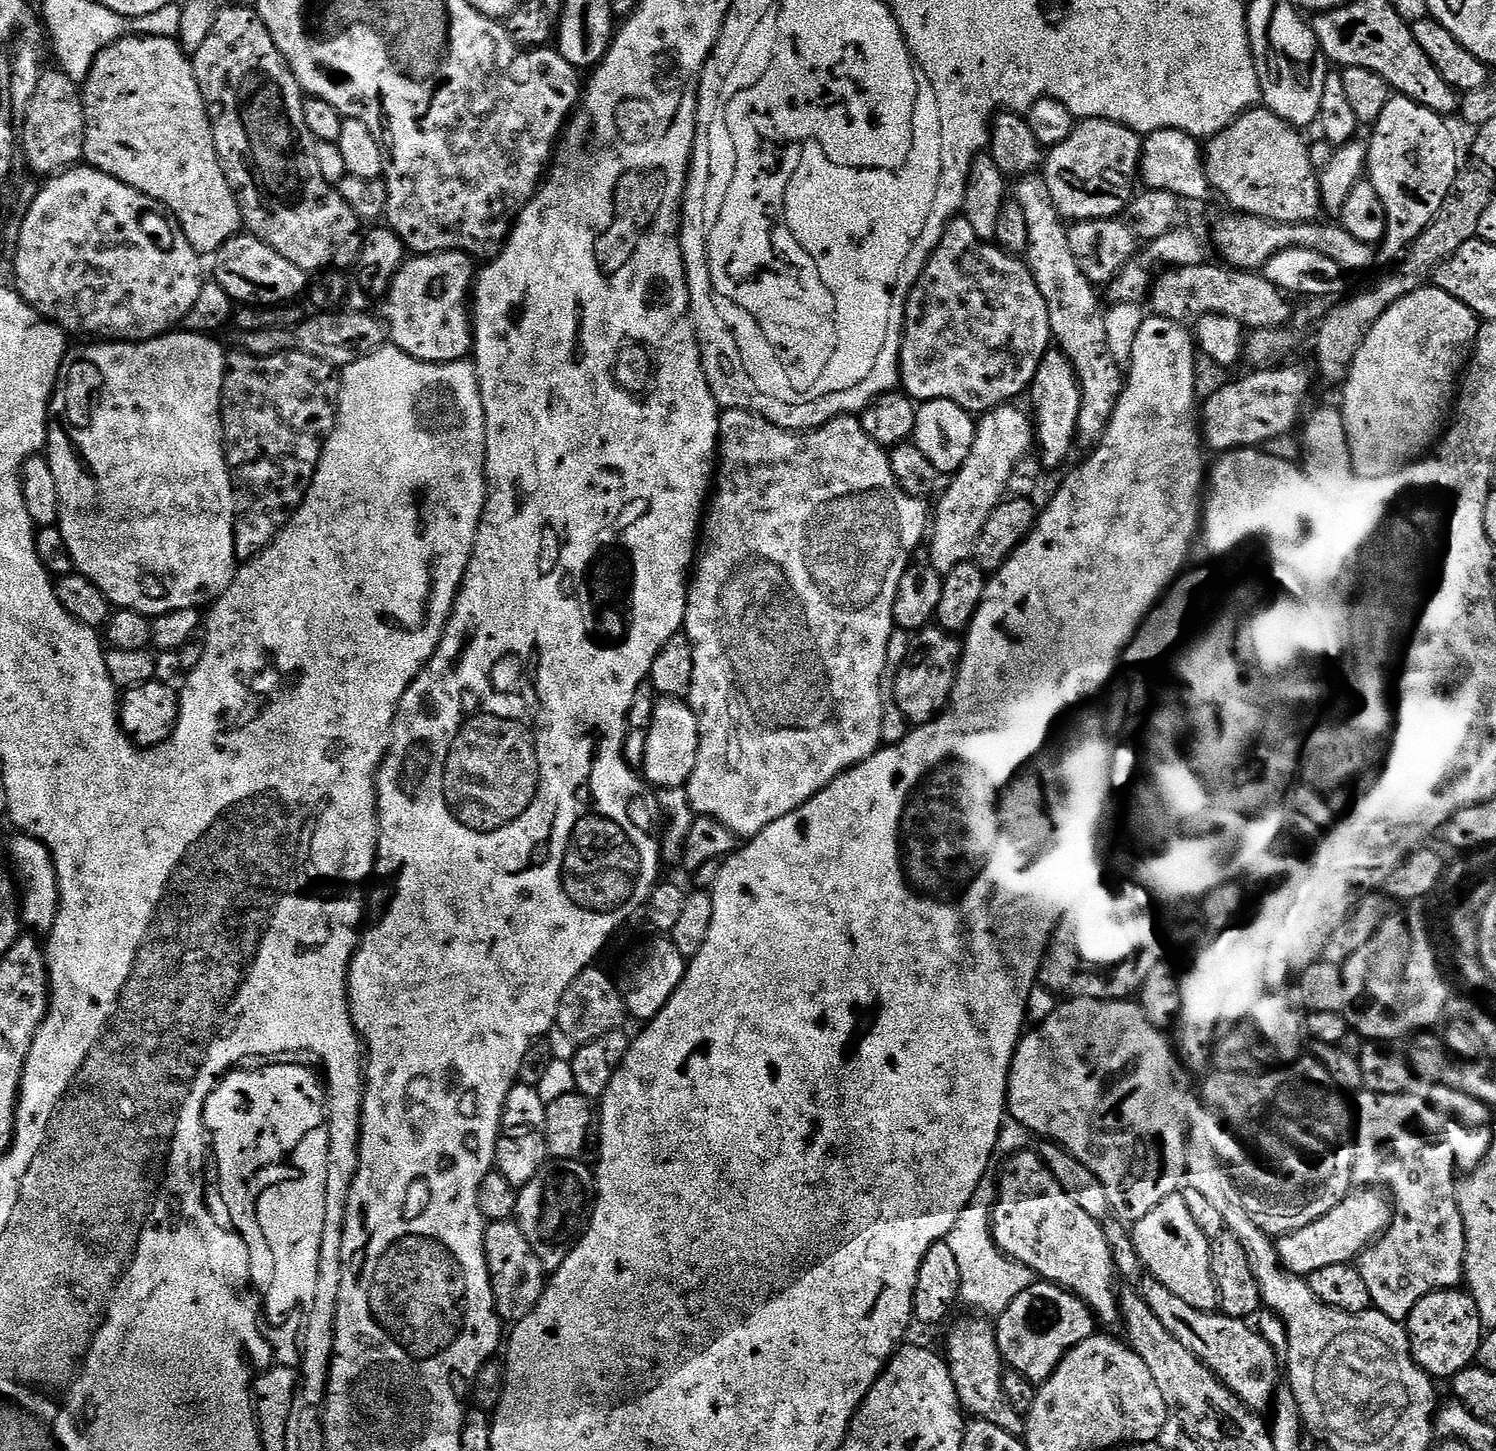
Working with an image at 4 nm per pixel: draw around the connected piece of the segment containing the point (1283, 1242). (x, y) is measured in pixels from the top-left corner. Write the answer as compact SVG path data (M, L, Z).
M1361 1189L1351 1193L1330 1214L1316 1219L1310 1226L1277 1239L1276 1252L1288 1272L1307 1277L1323 1267L1353 1263L1369 1244L1383 1235L1392 1220L1394 1206L1379 1189Z

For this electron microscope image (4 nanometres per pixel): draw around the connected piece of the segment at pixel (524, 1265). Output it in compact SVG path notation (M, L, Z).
M515 1219L493 1220L484 1230L484 1253L488 1263L488 1277L492 1283L492 1293L496 1303L496 1313L505 1325L514 1326L542 1298L546 1283L546 1270L542 1262L530 1250L526 1234L517 1226Z

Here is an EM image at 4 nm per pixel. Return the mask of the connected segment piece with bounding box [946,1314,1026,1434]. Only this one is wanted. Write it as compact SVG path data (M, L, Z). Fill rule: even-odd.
M968 1314L948 1332L948 1352L946 1351L950 1378L954 1382L954 1390L960 1399L961 1409L975 1419L994 1422L1002 1430L1013 1434L1025 1431L1026 1424L1014 1409L1008 1405L1008 1396L1004 1393L1004 1372L1006 1365L1000 1356L996 1330L993 1321L981 1318L976 1314Z

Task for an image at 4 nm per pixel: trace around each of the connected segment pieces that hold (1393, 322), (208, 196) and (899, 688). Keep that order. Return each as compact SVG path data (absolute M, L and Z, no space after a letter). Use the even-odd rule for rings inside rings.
M1425 286L1419 288L1417 292L1406 294L1402 299L1394 302L1380 318L1372 323L1371 330L1366 334L1362 344L1358 346L1358 350L1352 358L1352 364L1348 367L1348 375L1342 384L1342 387L1344 387L1344 397L1341 398L1340 404L1338 403L1338 411L1344 417L1344 430L1348 439L1350 468L1354 470L1353 473L1356 476L1381 476L1382 474L1396 472L1403 468L1405 464L1421 459L1427 453L1424 451L1428 447L1429 451L1441 439L1442 433L1446 428L1444 419L1447 416L1449 419L1450 409L1453 407L1454 397L1458 392L1457 381L1461 379L1462 373L1465 371L1466 357L1469 355L1473 345L1475 345L1477 331L1478 317L1476 313L1469 310L1462 302L1458 302L1458 298L1446 294L1435 286Z
M123 36L113 44L106 46L98 53L88 71L88 77L82 81L82 99L84 101L84 154L87 167L97 168L102 174L110 174L118 178L118 182L126 182L134 190L146 194L151 200L157 200L170 213L185 238L201 254L214 254L231 236L241 231L242 221L240 207L232 187L226 182L226 174L220 165L220 159L212 137L212 123L208 117L208 107L204 104L202 90L198 90L198 82L194 78L194 70L189 53L181 48L172 36Z
M939 626L921 628L909 639L903 653L904 661L892 680L892 696L896 699L897 710L912 720L913 725L927 724L945 707L956 679L961 651L961 641Z

